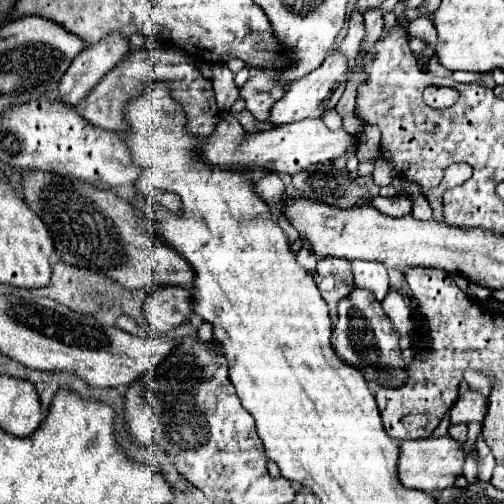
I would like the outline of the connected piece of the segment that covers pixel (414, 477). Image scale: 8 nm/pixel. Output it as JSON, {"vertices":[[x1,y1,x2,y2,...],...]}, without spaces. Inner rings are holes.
{"vertices":[[428,437,428,439,416,439,416,441,404,441,400,447,402,455,398,459,398,477,404,487,408,489,420,489,420,491,442,491,464,473,464,461,468,457,462,443,454,441,452,437]]}

